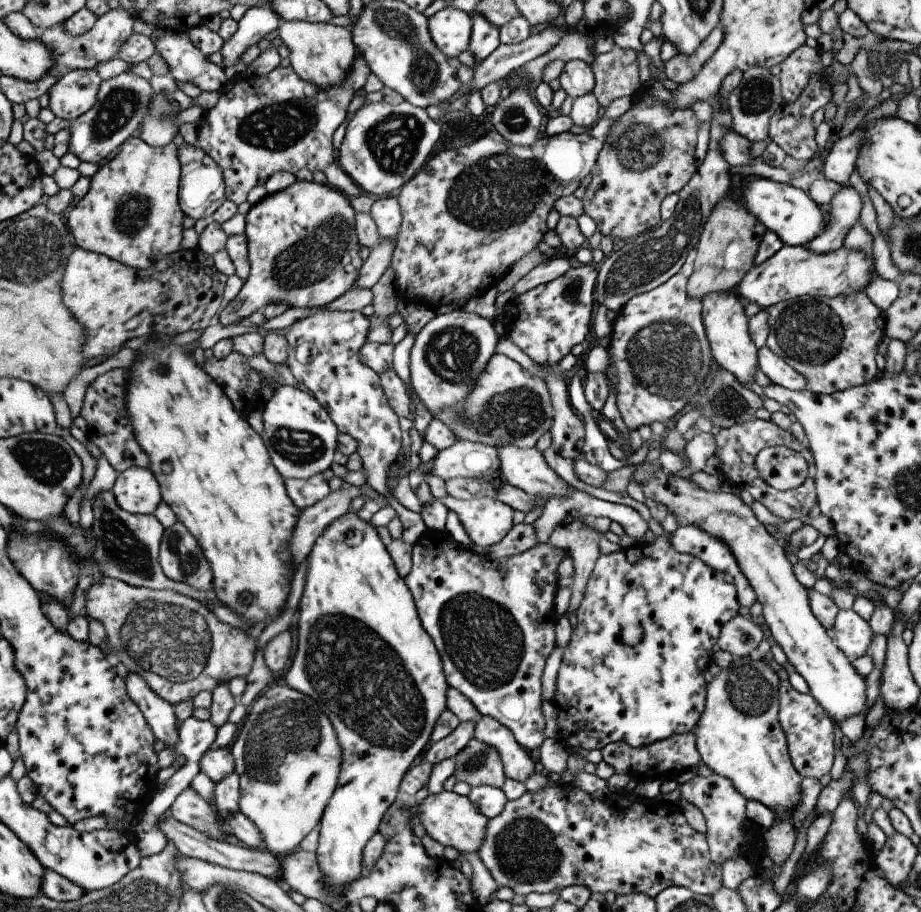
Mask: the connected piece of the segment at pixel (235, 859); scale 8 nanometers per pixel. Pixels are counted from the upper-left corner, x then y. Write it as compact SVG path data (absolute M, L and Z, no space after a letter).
M162 817L159 825L162 832L166 834L166 838L173 840L176 848L184 856L200 859L204 862L218 865L230 870L260 873L268 878L272 877L273 879L281 881L280 859L274 854L263 852L260 849L250 850L248 848L244 848L244 846L236 846L228 843L227 841L212 838L208 833L200 832L191 826L182 824L174 817L170 817L169 819Z

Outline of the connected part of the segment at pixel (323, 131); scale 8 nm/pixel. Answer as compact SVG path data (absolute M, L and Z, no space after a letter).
M357 54L345 82L327 89L302 80L291 66L278 66L262 76L245 72L240 78L224 83L219 90L218 102L206 110L205 117L198 125L194 146L207 152L221 168L225 182L225 198L239 205L247 201L247 194L254 186L264 186L268 177L275 172L286 171L294 175L302 168L308 168L310 172L323 171L332 164L336 160L332 134L344 122L348 104L356 95L354 92L363 88L370 73L371 68L368 68L363 56Z

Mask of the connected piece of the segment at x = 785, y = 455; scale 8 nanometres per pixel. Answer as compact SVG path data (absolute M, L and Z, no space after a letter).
M791 446L763 448L754 457L754 463L762 480L779 491L799 487L808 478L808 463Z

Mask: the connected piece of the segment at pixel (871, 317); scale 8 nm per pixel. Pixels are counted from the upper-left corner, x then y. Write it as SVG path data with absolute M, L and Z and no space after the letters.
M866 293L837 297L799 296L777 302L764 310L769 326L766 347L804 376L807 382L805 388L809 391L820 396L829 395L876 380L879 369L874 358L885 335L885 318Z

